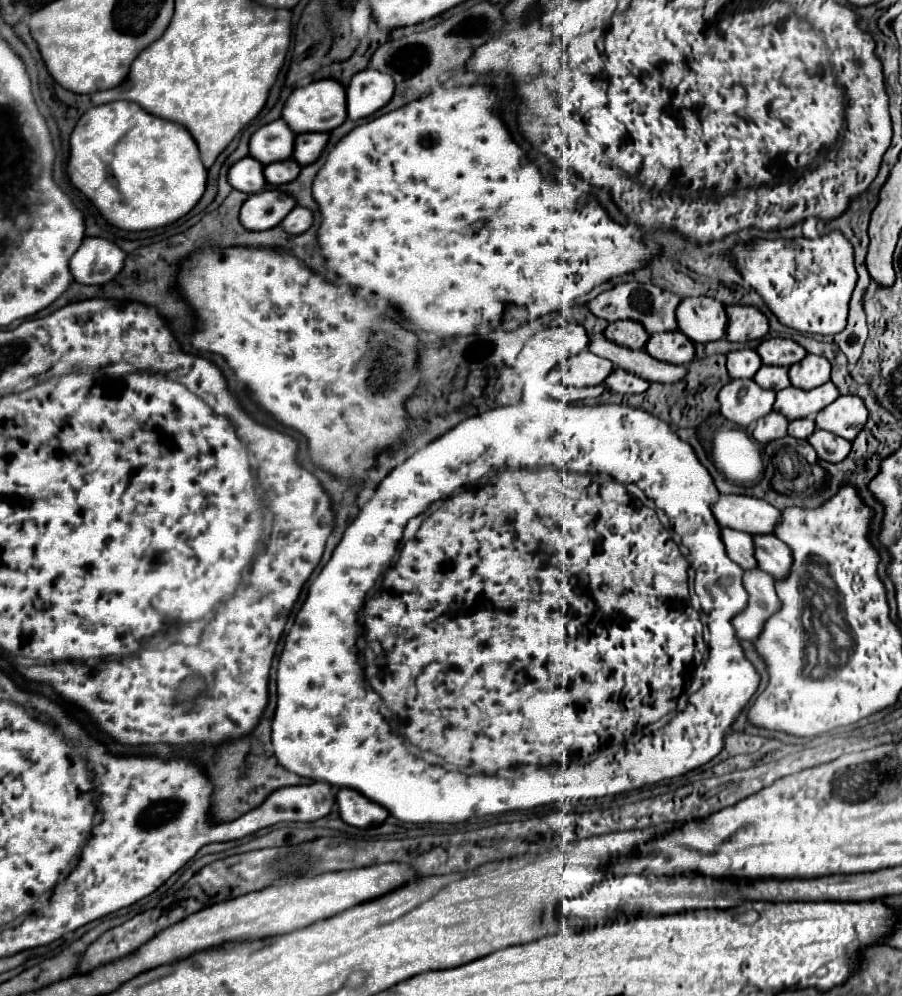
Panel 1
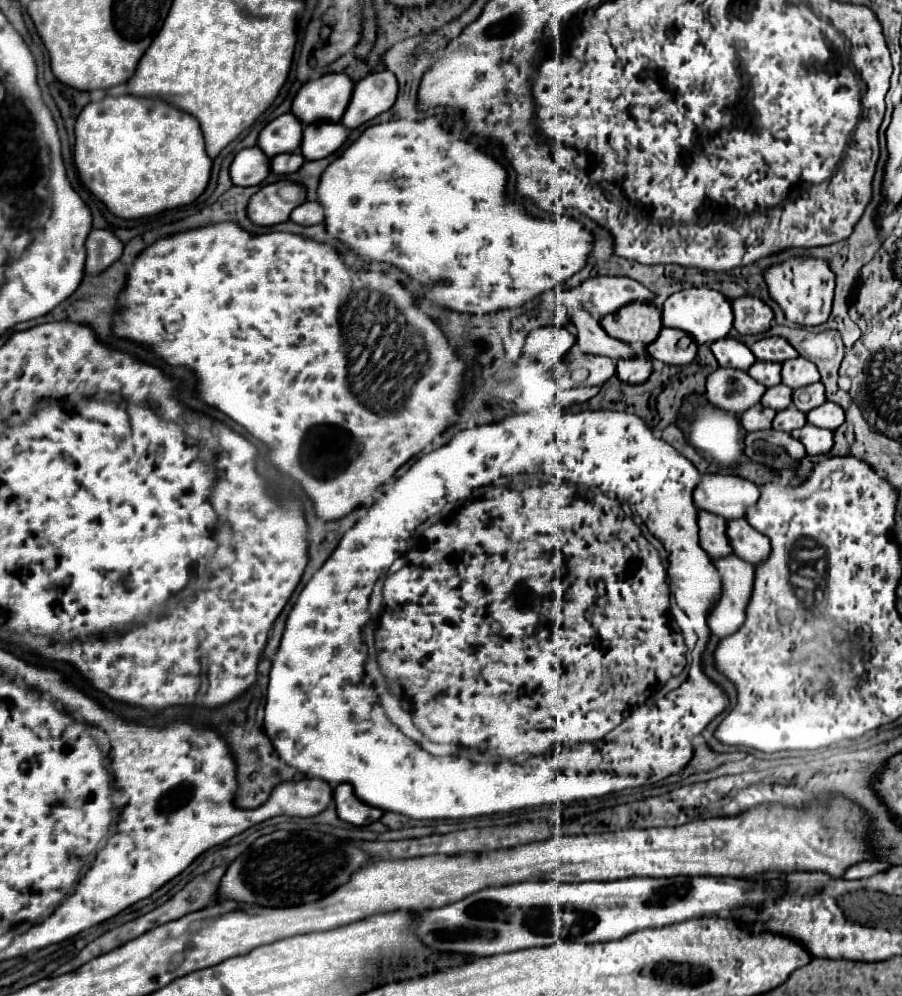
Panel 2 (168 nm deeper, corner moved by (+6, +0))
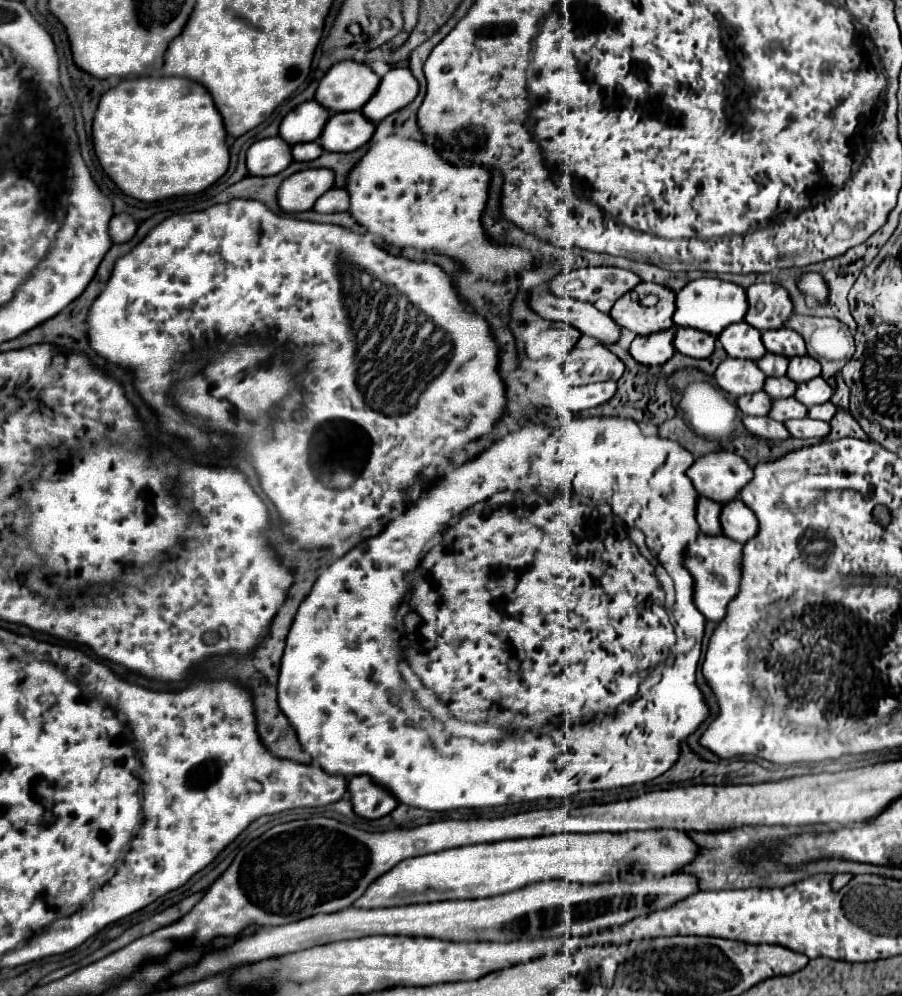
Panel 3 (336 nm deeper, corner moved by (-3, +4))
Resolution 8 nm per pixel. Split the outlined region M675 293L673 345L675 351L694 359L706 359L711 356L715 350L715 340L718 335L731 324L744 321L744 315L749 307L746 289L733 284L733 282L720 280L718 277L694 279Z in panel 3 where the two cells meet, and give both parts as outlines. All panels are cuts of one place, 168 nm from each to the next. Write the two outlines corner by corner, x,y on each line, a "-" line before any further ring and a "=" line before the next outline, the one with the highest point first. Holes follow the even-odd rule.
718,277
694,279
675,293
676,311
673,316
675,327
690,327
715,337
718,337
731,324
744,321
744,315
749,307
746,289
733,282
720,280
=
675,327
675,351
694,359
706,359
715,350
717,337
690,327

